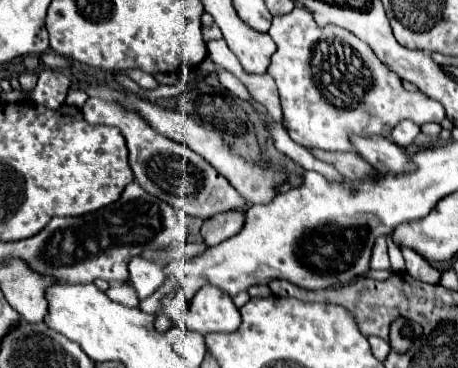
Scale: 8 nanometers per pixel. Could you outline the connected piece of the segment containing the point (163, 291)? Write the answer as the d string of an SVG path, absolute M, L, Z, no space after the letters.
M171 279L167 281L167 285L165 285L165 287L161 287L159 291L155 291L151 297L147 297L147 299L140 301L139 309L141 309L141 311L145 311L145 313L155 313L155 311L159 309L159 301L167 295L167 291L169 291L169 289L173 289L173 281L171 281Z

